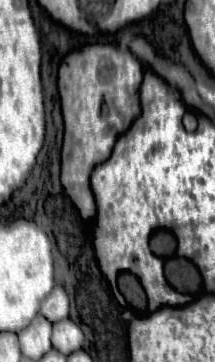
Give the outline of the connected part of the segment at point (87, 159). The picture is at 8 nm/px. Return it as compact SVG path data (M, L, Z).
M111 44L85 46L83 50L69 54L59 66L59 96L65 118L61 184L87 226L93 226L97 216L97 204L89 180L91 172L111 156L115 140L123 136L141 114L141 80L143 64L131 52L121 52Z

